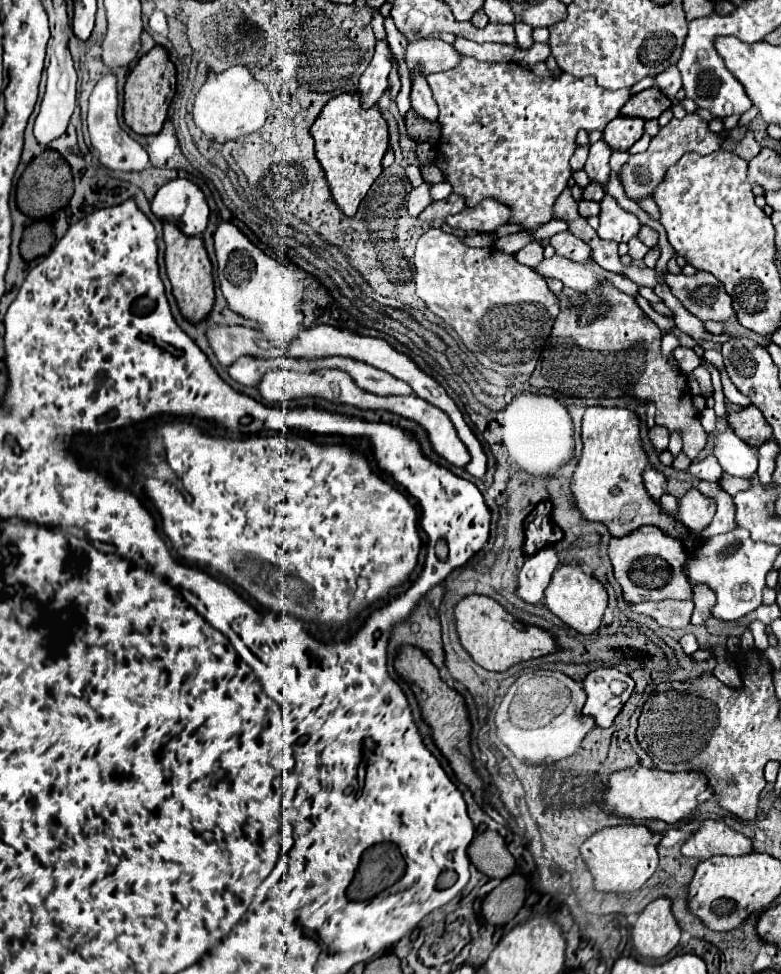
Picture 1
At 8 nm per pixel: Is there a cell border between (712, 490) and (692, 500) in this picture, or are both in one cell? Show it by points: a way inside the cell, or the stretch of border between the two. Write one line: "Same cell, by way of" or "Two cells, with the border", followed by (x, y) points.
Two cells, with the border (693, 487), (697, 488), (697, 491), (700, 491), (705, 497), (713, 499), (716, 503), (715, 516), (711, 524), (700, 536)

